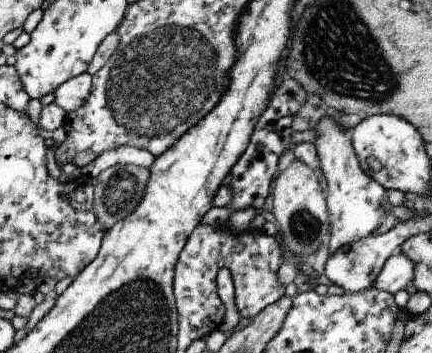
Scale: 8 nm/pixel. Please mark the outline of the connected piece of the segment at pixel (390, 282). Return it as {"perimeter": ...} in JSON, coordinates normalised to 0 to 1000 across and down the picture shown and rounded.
{"perimeter":[[[917,714],[887,745],[861,813],[912,836],[924,822],[949,813],[954,788],[956,745],[935,720]]]}

